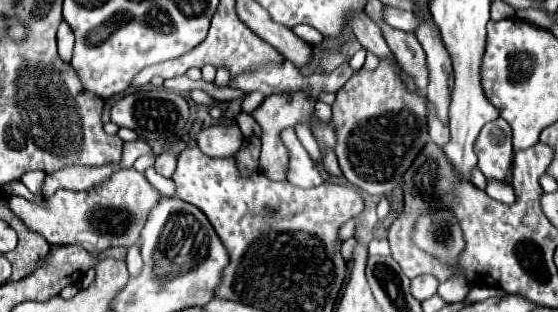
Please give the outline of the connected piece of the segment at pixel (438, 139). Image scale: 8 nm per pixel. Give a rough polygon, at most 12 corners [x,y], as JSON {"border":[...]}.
{"border":[[428,107],[428,133],[440,147],[450,141],[448,125]]}

